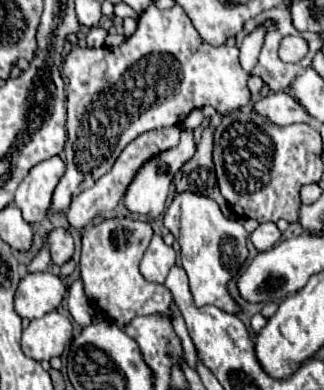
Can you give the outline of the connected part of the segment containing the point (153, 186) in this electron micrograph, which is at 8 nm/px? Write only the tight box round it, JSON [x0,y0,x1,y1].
[125,130,195,218]

